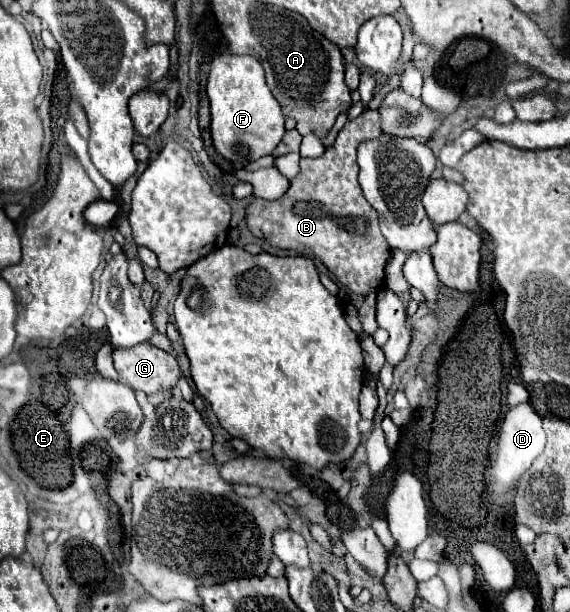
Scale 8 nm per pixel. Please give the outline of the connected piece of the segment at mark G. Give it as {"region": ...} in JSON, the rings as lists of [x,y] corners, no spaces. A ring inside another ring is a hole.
{"region":[[[149,341],[135,347],[113,349],[113,361],[119,381],[145,391],[147,395],[175,387],[181,375],[177,359],[153,347]]]}

